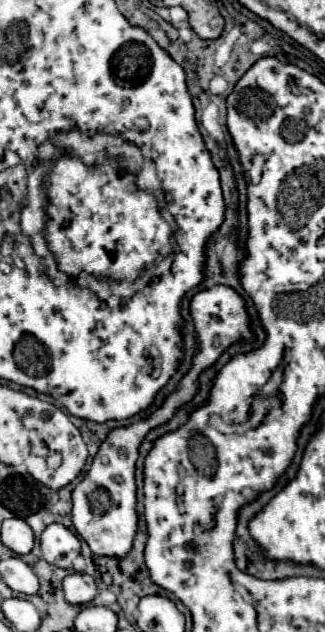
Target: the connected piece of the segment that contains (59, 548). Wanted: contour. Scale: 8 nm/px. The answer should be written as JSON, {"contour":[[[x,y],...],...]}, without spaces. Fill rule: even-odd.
{"contour":[[[52,523],[40,535],[40,547],[44,559],[62,569],[72,569],[72,561],[80,555],[80,539],[74,531],[60,523]]]}

